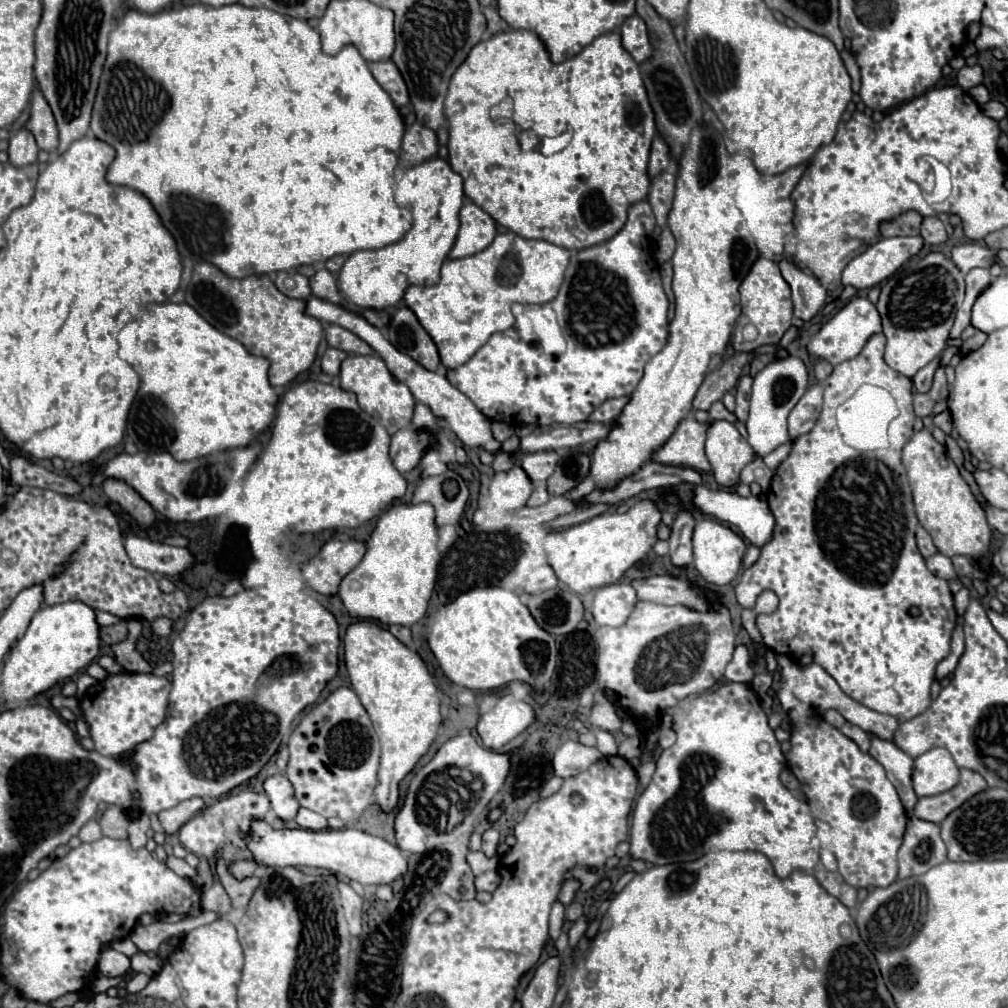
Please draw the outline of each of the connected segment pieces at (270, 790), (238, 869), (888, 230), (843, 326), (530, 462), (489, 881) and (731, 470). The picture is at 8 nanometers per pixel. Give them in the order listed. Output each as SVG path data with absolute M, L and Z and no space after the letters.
M278 773L278 775L268 777L264 781L264 793L268 795L272 809L280 819L284 821L294 819L300 805L294 799L294 789L292 789L292 783L286 779L286 775Z
M240 859L240 861L234 861L230 867L228 867L228 871L230 871L230 875L232 877L236 877L236 879L246 879L246 877L252 877L254 875L254 871L256 871L256 867L258 867L258 863L254 861L254 859Z
M916 211L902 213L894 221L886 221L880 225L882 237L896 237L896 235L918 235L920 233L922 215Z
M856 297L852 299L844 309L840 309L808 343L808 353L822 357L826 361L830 361L832 365L838 365L846 359L852 359L854 355L858 355L862 351L862 347L866 345L866 341L870 339L870 335L880 333L882 331L882 323L880 323L880 315L876 311L876 307L864 299L864 297Z
M536 451L536 453L530 453L530 455L524 455L520 465L522 469L528 473L528 477L536 483L536 481L546 481L554 467L558 463L558 455L556 451Z
M488 871L488 873L482 873L474 879L474 885L476 885L476 891L494 891L498 887L498 879L500 875L496 871Z
M712 421L706 437L706 455L720 487L740 483L740 471L754 459L754 449L728 421Z

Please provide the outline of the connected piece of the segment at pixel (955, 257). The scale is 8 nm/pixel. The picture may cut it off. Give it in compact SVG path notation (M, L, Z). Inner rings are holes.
M964 243L952 249L950 259L962 273L968 273L974 267L990 267L994 263L994 251L982 243Z

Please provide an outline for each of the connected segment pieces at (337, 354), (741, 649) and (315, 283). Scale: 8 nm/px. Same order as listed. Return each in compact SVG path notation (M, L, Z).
M328 347L326 353L324 353L324 357L322 357L322 373L326 373L326 375L338 375L340 373L340 363L342 363L344 357L346 357L344 351Z
M738 645L734 649L734 657L726 667L724 677L730 681L740 681L740 683L750 683L754 677L754 669L750 667L750 649L746 645Z
M320 269L316 271L312 277L310 277L310 287L312 287L312 295L320 297L320 299L326 299L330 303L340 303L340 305L346 305L340 291L338 291L338 285L336 285L336 277L328 271L328 269Z

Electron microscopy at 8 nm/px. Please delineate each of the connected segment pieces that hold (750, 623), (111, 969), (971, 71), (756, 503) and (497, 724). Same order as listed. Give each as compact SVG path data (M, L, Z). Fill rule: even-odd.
M748 609L742 611L742 625L744 625L744 629L750 633L750 639L752 639L754 643L764 645L764 643L762 643L762 635L760 635L760 631L758 631L758 627L756 627L756 613L754 613L754 611L748 611Z
M106 949L100 955L98 967L106 977L124 977L130 971L130 959L114 949Z
M966 65L958 71L958 85L962 89L968 91L968 89L980 85L980 83L982 83L982 67L980 65L972 65L972 67Z
M698 485L696 491L694 491L694 505L700 511L716 517L718 521L724 521L724 523L730 523L730 525L738 527L742 531L742 535L752 545L762 547L766 541L770 541L770 535L772 535L772 529L774 529L774 517L772 517L770 507L768 507L768 503L764 499L758 499L754 495L740 497L740 495L730 493L730 491L710 491L710 489Z
M506 693L492 711L484 713L476 725L476 731L486 749L500 749L518 737L528 725L536 721L532 705L514 699Z

